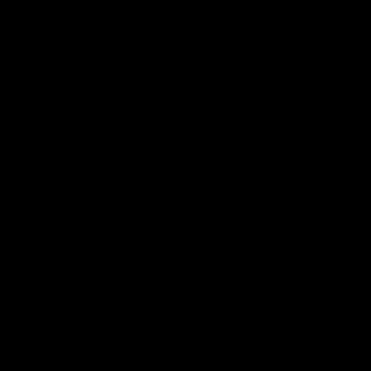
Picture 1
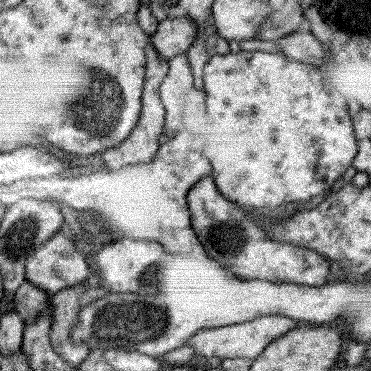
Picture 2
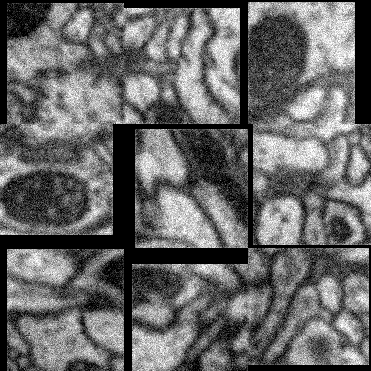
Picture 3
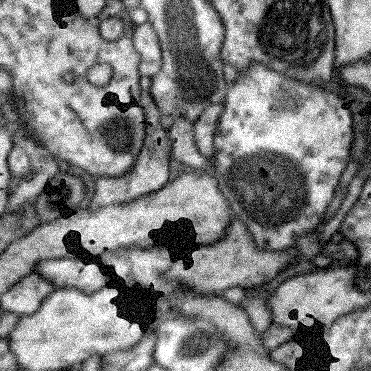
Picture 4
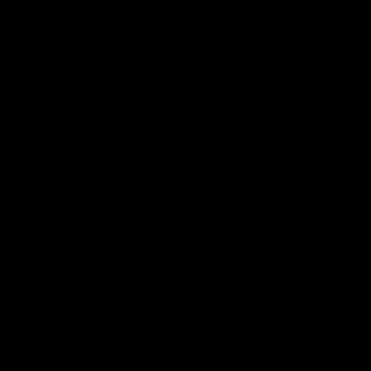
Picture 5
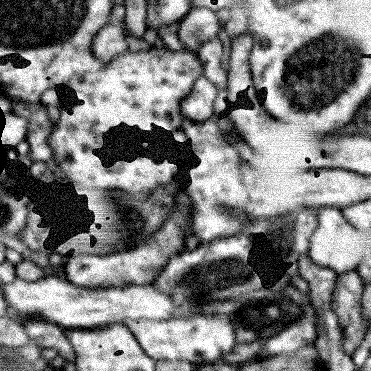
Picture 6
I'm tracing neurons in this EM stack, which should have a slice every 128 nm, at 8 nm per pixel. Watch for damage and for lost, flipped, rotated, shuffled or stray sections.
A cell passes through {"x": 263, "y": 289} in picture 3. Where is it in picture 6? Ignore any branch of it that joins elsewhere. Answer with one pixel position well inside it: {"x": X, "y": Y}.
{"x": 302, "y": 334}

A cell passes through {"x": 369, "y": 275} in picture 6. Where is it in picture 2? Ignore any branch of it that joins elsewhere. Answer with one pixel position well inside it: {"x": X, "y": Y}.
{"x": 30, "y": 302}

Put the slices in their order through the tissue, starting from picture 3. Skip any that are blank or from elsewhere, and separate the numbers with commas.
3, 6, 2, 4

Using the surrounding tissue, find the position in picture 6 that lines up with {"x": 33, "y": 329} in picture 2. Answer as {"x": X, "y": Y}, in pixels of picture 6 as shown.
{"x": 368, "y": 320}

